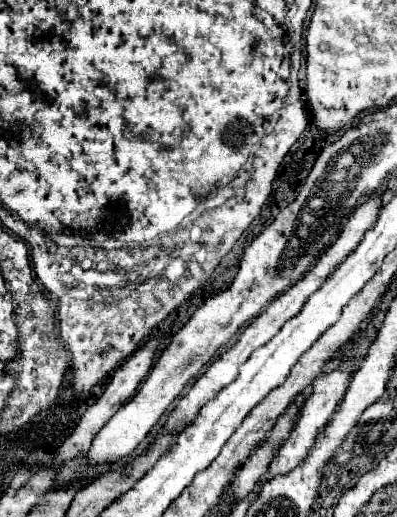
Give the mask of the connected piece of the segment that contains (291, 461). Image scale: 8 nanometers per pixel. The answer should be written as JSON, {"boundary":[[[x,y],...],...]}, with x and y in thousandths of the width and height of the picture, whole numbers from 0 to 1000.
{"boundary":[[[872,694],[856,714],[846,714],[846,718],[831,721],[831,725],[811,725],[811,729],[801,729],[801,733],[791,737],[791,745],[786,745],[786,764],[771,772],[771,779],[766,779],[766,787],[761,787],[756,814],[746,818],[741,834],[730,838],[730,845],[725,845],[725,849],[715,853],[715,861],[705,865],[700,880],[685,888],[685,896],[680,896],[680,903],[675,903],[675,915],[660,919],[660,926],[650,926],[645,942],[640,942],[640,965],[655,957],[660,934],[670,934],[670,930],[680,930],[680,926],[690,926],[690,923],[700,923],[700,919],[730,915],[746,899],[756,899],[756,896],[771,888],[781,865],[791,861],[791,849],[801,845],[801,834],[806,834],[811,826],[821,826],[821,818],[831,814],[841,791],[846,791],[851,779],[866,772],[866,760],[872,760],[872,752],[877,752],[877,737],[882,737],[882,729],[887,729],[882,706],[887,706],[887,694]]]}

